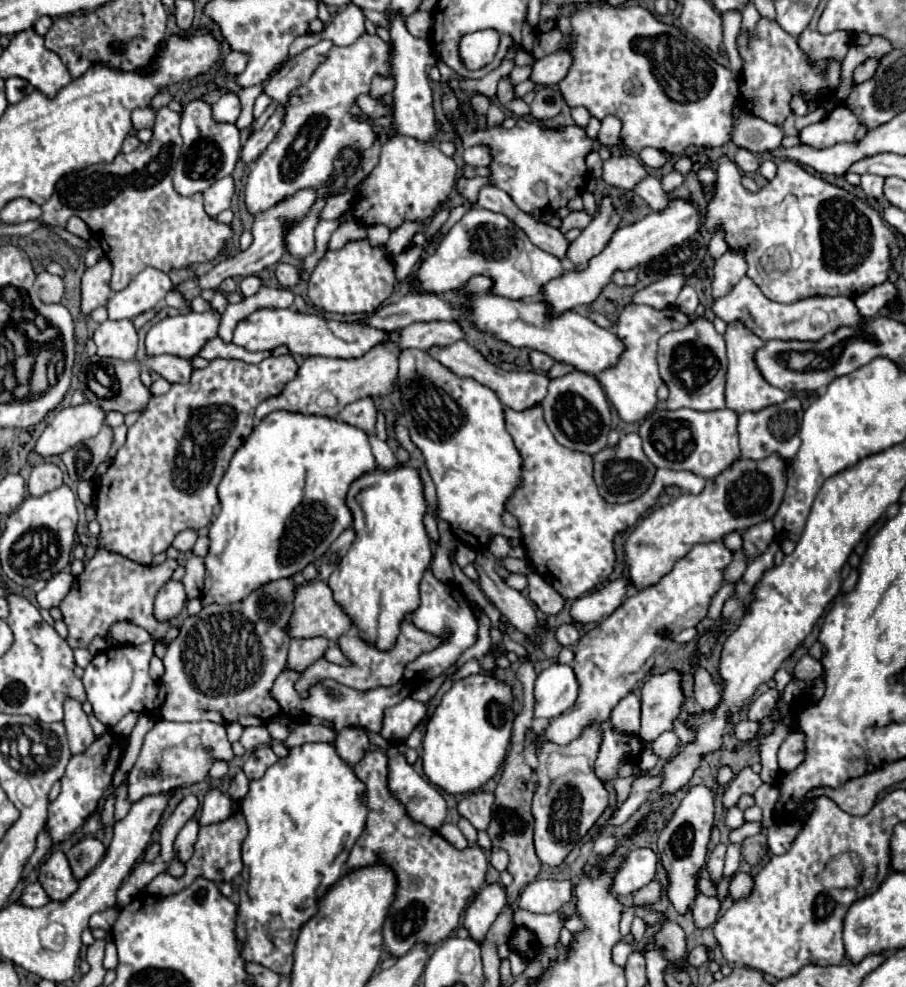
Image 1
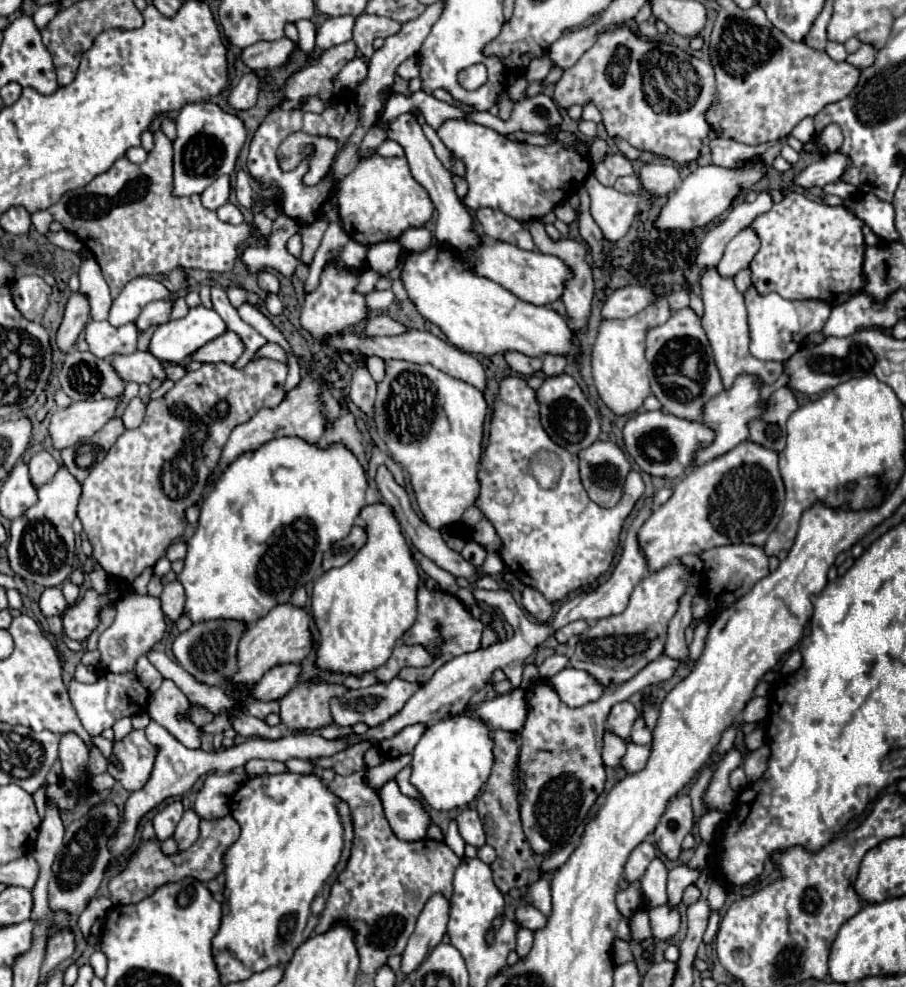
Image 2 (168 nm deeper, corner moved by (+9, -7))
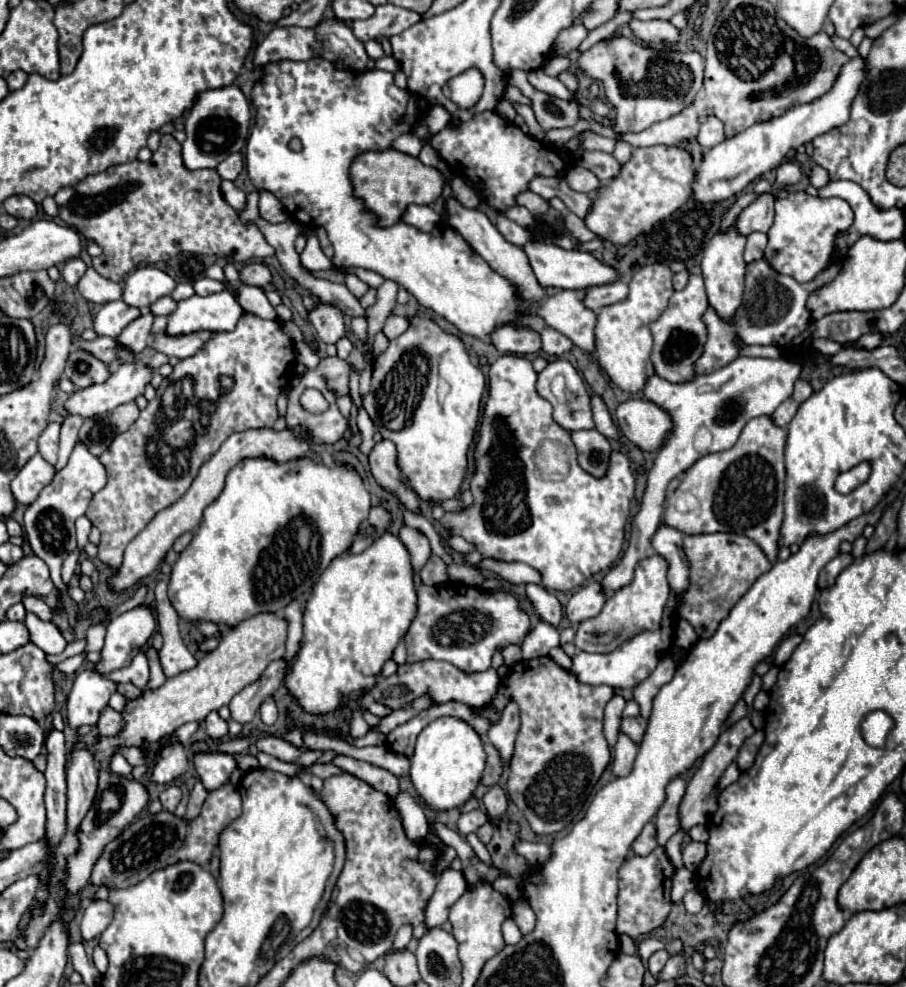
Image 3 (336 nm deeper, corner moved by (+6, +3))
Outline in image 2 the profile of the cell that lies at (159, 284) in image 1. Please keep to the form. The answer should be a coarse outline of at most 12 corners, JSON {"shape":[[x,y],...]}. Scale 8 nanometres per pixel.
{"shape":[[136,277],[114,299],[108,323],[134,323],[150,301],[170,291]]}

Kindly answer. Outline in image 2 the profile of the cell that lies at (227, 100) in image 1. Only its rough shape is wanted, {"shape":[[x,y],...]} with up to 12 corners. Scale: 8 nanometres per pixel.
{"shape":[[254,73],[230,91],[228,105],[236,111],[256,103],[260,77]]}

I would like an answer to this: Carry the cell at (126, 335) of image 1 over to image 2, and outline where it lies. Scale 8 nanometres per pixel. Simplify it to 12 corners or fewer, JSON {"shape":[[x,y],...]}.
{"shape":[[90,321],[84,335],[100,359],[136,351],[134,323]]}

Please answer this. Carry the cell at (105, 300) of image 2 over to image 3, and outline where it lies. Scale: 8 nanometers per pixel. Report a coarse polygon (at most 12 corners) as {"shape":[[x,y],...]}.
{"shape":[[93,267],[77,289],[87,301],[109,303],[123,295],[121,283]]}

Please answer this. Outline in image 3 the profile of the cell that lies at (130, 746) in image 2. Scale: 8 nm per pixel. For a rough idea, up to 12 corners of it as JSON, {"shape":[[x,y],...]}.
{"shape":[[107,705],[97,721],[101,735],[123,727],[121,715]]}

